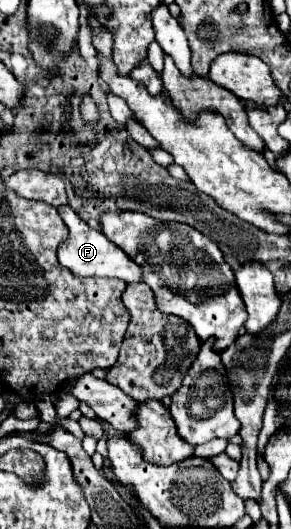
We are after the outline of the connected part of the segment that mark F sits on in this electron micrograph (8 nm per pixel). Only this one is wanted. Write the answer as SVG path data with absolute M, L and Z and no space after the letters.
M61 206L57 208L59 216L63 218L69 234L65 238L63 244L59 244L59 262L71 270L75 276L111 276L111 278L119 278L123 282L141 282L141 268L137 264L133 264L133 260L129 260L129 256L125 256L125 252L121 252L121 248L117 248L111 240L107 240L99 230L93 230L87 222L83 222L71 206Z

